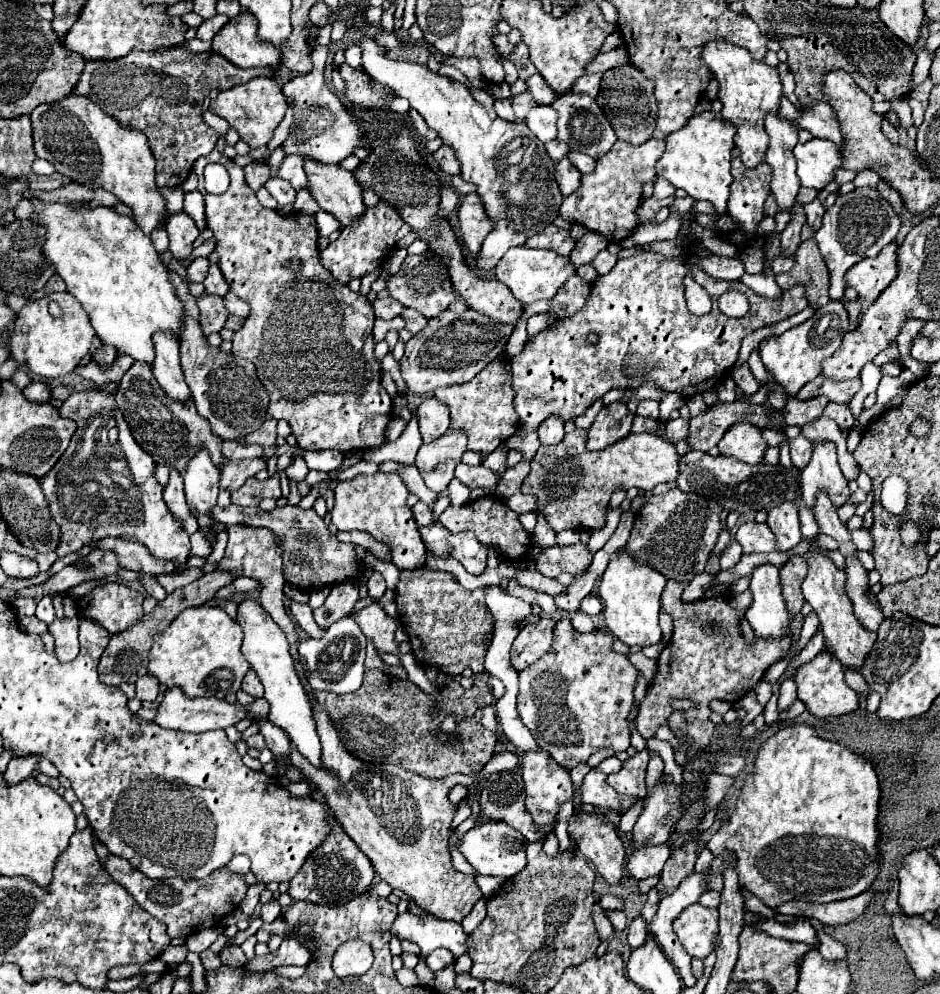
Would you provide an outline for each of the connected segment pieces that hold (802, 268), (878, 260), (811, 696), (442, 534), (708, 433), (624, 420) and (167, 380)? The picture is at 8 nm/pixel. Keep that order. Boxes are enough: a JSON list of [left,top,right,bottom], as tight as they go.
[[795,238,831,306],[845,244,897,302],[793,650,859,716],[419,522,487,574],[687,402,769,450],[589,402,633,450],[153,332,191,400]]

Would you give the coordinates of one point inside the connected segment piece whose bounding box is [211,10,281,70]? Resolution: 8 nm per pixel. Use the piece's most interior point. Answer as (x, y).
(238, 41)

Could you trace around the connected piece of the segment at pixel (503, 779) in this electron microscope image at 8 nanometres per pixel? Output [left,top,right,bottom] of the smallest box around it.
[479,770,543,842]

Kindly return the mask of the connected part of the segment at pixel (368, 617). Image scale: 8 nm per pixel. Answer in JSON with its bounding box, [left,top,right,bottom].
[351,602,400,654]

